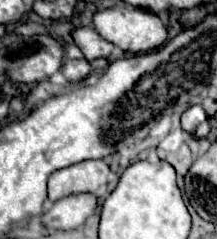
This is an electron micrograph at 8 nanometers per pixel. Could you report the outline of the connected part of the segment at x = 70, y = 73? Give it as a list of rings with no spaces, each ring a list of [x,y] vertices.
[[[66,59],[60,67],[60,73],[66,77],[66,81],[70,83],[78,83],[82,81],[88,73],[92,71],[90,63],[86,59],[80,59],[80,61],[72,61],[72,59]]]

